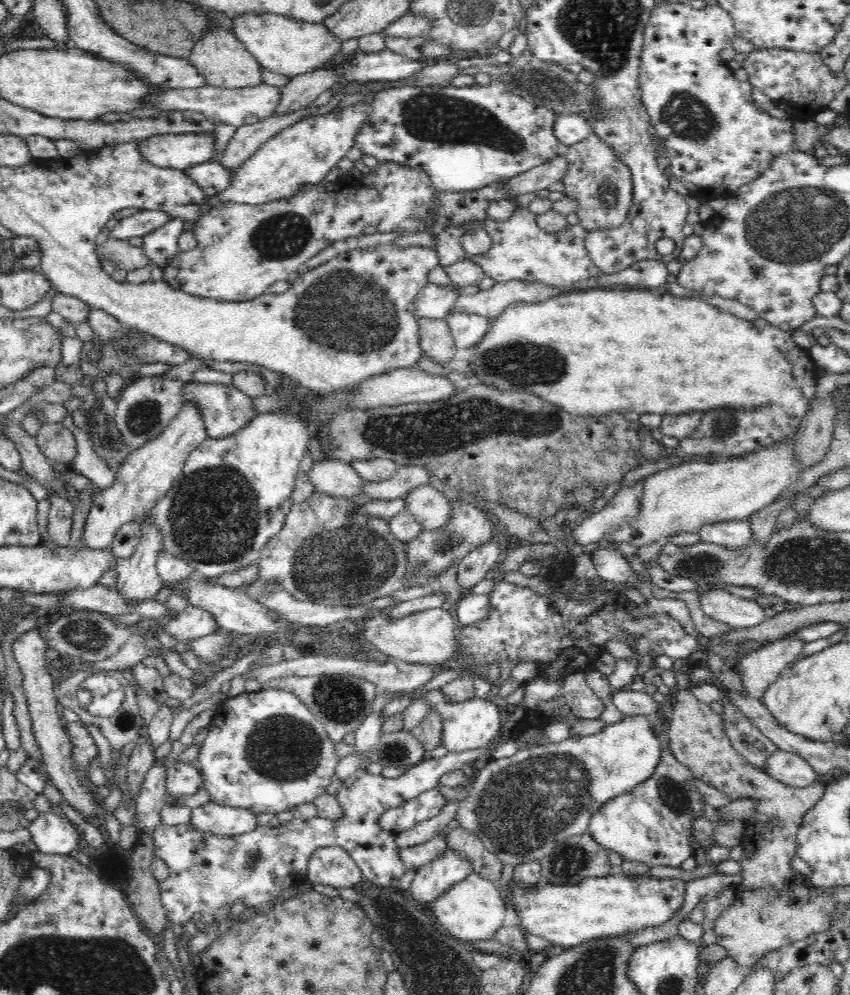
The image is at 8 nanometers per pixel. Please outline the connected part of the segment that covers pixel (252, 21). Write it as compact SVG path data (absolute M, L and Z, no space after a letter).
M244 13L233 21L233 32L260 66L284 76L296 76L324 67L341 53L343 42L324 24L293 20L275 13Z

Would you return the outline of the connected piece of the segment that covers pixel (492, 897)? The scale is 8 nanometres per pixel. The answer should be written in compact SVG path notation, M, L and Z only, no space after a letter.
M472 872L464 880L450 885L427 909L434 919L438 919L445 933L449 932L454 939L468 944L470 941L490 940L496 936L502 927L506 903L497 883Z

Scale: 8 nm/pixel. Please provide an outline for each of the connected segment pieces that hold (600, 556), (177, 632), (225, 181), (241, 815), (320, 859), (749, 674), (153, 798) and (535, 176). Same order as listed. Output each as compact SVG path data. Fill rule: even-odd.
M602 548L591 554L599 578L636 588L639 580L619 549Z
M187 607L174 620L161 625L162 629L178 642L187 644L190 639L212 634L219 629L216 619L202 608Z
M210 160L202 164L196 164L192 168L186 168L186 174L204 189L210 198L214 198L217 193L224 192L228 188L229 181L232 179L235 170L224 167L220 161Z
M214 802L193 808L190 823L202 831L220 836L238 836L252 832L258 826L258 817L244 808L234 808Z
M342 847L317 848L307 864L307 880L336 888L355 888L364 880L360 867Z
M782 637L748 653L737 662L735 670L750 697L762 698L767 688L778 680L783 668L800 656L807 642L800 637Z
M154 763L144 777L141 790L135 800L136 817L140 833L152 835L162 822L160 810L164 808L166 764Z
M556 155L547 163L539 164L528 172L506 179L506 193L510 193L514 200L520 194L546 190L552 184L562 181L565 170L568 169L568 159Z

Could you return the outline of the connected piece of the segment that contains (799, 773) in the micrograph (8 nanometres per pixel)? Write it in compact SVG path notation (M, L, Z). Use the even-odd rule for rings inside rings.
M782 750L774 751L766 760L765 773L784 784L804 788L817 783L817 772L801 756Z

